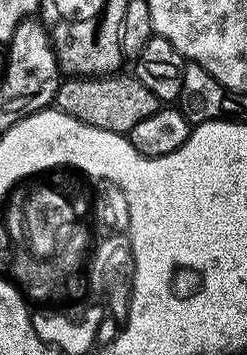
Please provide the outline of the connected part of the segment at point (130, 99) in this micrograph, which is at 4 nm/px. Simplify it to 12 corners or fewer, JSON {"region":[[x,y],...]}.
{"region":[[132,74],[63,81],[57,109],[129,135],[162,109]]}

